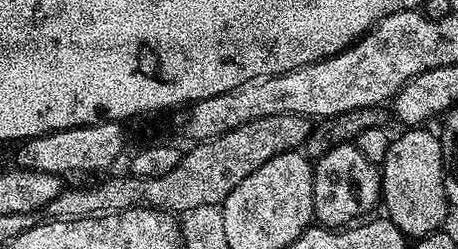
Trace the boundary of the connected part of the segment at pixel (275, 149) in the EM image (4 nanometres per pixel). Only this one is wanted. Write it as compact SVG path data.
M282 114L281 116L261 116L261 120L249 120L249 124L241 124L237 128L233 128L229 132L225 132L216 138L210 138L208 142L200 142L192 145L183 159L177 164L177 168L173 168L170 172L165 172L165 176L153 176L152 178L133 178L124 176L124 178L107 178L104 182L99 182L96 186L75 186L64 188L59 191L58 196L53 200L49 200L49 204L45 204L41 211L42 217L48 222L72 222L73 220L93 220L94 218L104 218L105 216L113 216L120 214L126 210L136 210L138 206L141 208L149 208L150 210L166 210L176 216L182 215L183 211L189 208L201 208L201 204L209 204L210 206L219 206L229 196L229 192L233 192L233 188L237 188L237 184L241 184L241 180L245 180L245 176L253 176L253 172L257 172L257 168L261 168L261 164L269 164L269 160L273 160L273 156L281 156L290 150L299 150L302 147L304 140L311 135L312 123L306 118L297 116L296 114Z

